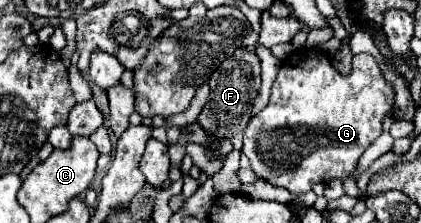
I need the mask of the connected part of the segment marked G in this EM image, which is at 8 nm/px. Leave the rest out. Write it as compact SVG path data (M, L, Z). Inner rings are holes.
M304 47L284 59L272 85L270 103L250 119L244 131L242 153L250 159L258 179L300 195L316 183L344 179L366 147L380 137L382 117L392 109L392 103L394 93L372 55L354 55L354 69L344 77L324 53Z

